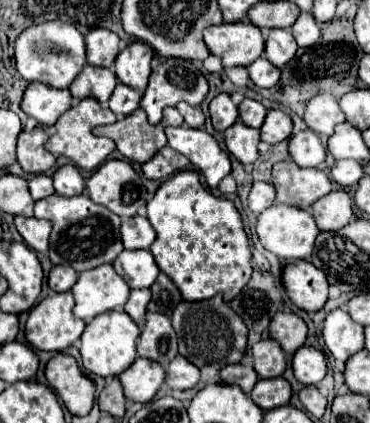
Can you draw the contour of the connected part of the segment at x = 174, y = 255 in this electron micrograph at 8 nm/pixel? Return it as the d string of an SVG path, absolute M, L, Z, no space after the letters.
M194 170L174 174L156 190L154 198L148 202L148 220L156 230L156 240L150 246L156 264L178 286L184 300L198 302L222 294L224 300L230 302L248 284L252 276L252 252L240 214L232 200L216 198L210 192L206 192L200 184L200 176Z

